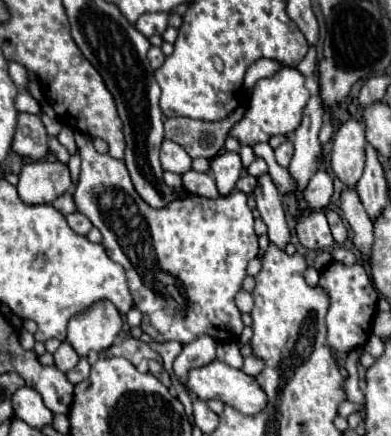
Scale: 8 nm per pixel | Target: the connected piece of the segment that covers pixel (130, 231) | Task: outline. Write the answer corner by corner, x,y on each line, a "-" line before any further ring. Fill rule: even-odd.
76,132
76,146
82,156
82,172
72,192
76,210
102,232
102,246
106,248
108,256
122,268
126,268
126,282
134,298
134,308
144,314
140,328
154,342
178,340
182,344
188,344
200,334
210,334
218,342
238,340
244,324
240,320
240,310
234,304
234,296
238,294
242,280
246,278
246,264
258,254
254,218
252,210
246,204
248,196
240,190
218,200
196,194
182,194
164,208
152,208
136,194
122,160
116,160
110,154
98,154
92,146
92,138
82,132
-
156,310
170,314
166,334
160,334
156,326
150,324
148,316

